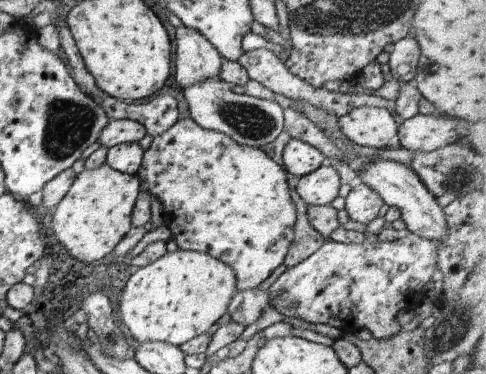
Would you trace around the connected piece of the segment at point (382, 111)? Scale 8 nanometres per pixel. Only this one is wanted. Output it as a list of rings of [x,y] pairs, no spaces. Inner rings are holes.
[[[373,106],[353,108],[339,118],[340,132],[355,145],[385,148],[398,136],[390,109]]]

